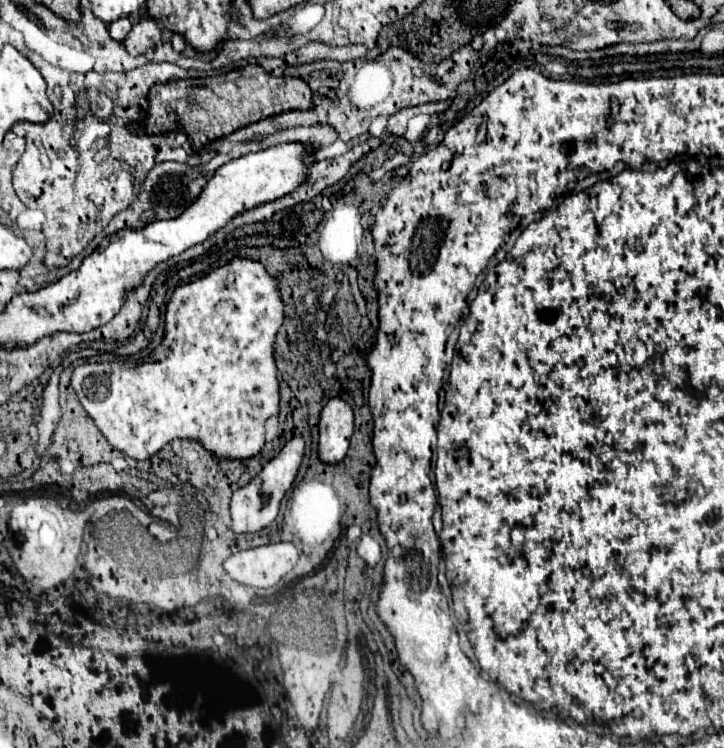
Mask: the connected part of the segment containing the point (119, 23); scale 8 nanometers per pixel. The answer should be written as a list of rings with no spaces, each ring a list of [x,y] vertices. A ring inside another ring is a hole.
[[[121,17],[121,19],[117,19],[117,21],[113,21],[113,23],[109,25],[109,33],[111,33],[111,37],[113,37],[115,41],[123,41],[129,31],[131,31],[131,23],[129,23],[127,17]]]

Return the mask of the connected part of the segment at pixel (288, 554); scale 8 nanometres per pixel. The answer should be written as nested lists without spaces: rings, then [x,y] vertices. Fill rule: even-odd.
[[[269,543],[239,551],[223,561],[223,569],[239,583],[251,587],[273,587],[299,559],[293,543]]]

